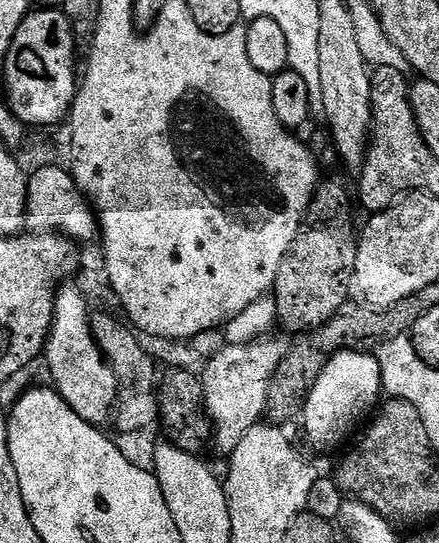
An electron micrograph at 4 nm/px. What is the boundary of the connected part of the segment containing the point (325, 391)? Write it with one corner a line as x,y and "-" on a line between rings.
338,350
329,357
304,401
304,434
318,449
332,450
342,445
355,432
356,425
360,421
363,423
377,409
381,398
379,357
362,350

